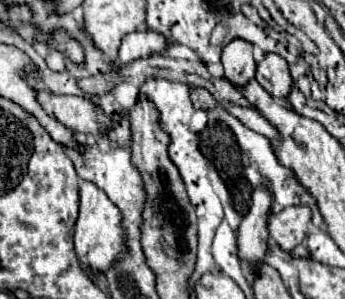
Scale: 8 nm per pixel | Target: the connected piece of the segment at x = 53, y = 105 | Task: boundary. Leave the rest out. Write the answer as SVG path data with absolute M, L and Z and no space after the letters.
M41 89L37 95L39 103L47 111L47 115L61 121L75 133L103 135L113 129L111 117L101 111L91 99L85 97L67 97L67 95L51 95Z

